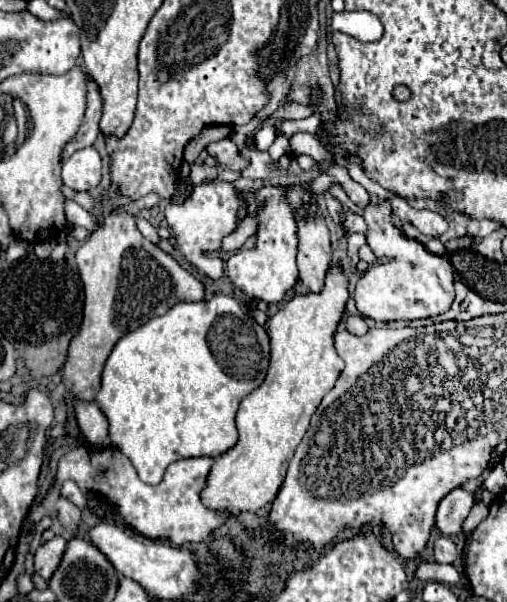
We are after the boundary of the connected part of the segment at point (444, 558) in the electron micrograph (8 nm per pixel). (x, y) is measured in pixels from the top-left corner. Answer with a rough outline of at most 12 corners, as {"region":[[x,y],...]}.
{"region":[[440,536],[434,542],[434,558],[452,564],[458,558],[452,538]]}

